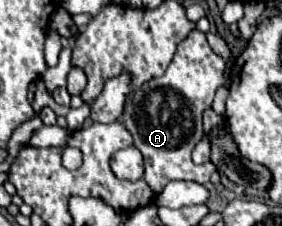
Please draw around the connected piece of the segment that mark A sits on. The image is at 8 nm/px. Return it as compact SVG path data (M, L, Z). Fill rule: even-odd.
M193 30L179 46L167 68L159 78L151 78L141 88L135 88L123 108L121 122L133 138L133 146L143 154L145 160L145 182L155 194L161 194L171 180L193 180L207 184L215 172L213 164L197 166L191 160L191 152L201 142L203 112L211 108L217 88L225 82L225 60L217 56L203 32Z

